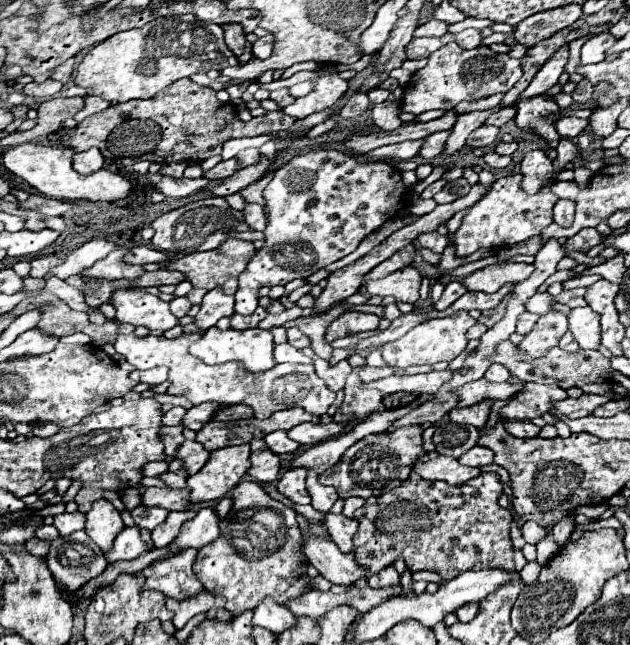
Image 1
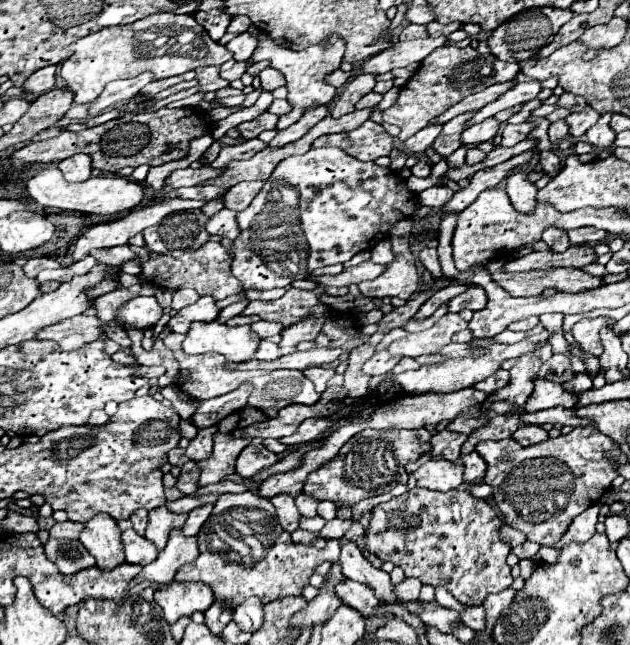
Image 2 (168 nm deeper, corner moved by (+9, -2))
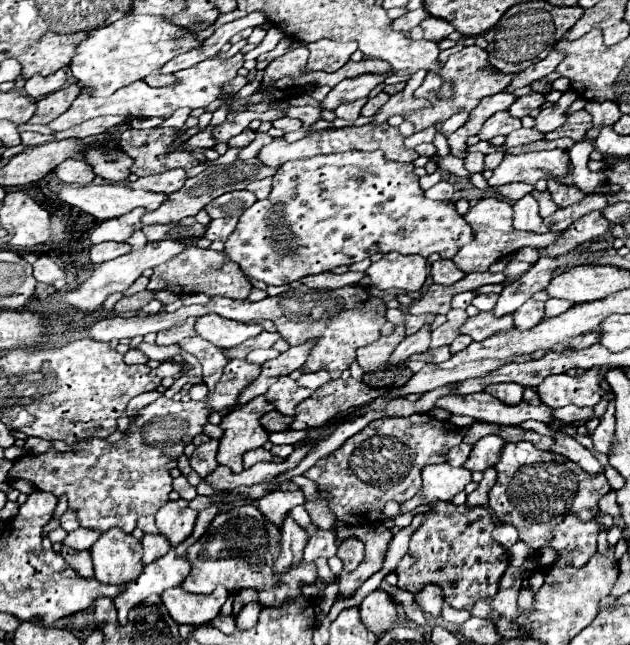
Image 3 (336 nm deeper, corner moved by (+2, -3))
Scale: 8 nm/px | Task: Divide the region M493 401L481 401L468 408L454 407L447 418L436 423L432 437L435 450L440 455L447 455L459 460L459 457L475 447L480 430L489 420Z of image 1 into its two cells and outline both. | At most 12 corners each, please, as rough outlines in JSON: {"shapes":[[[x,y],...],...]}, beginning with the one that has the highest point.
{"shapes":[[[493,401],[454,407],[447,419],[484,429]],[[447,418],[436,423],[435,450],[459,460],[480,430]]]}

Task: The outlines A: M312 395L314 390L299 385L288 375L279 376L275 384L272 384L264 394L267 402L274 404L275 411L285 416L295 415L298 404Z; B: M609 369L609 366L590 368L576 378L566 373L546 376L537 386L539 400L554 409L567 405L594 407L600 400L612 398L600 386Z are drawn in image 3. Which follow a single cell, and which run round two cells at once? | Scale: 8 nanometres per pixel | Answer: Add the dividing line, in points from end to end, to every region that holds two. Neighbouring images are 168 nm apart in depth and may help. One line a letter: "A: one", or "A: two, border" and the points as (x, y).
A: one
B: one

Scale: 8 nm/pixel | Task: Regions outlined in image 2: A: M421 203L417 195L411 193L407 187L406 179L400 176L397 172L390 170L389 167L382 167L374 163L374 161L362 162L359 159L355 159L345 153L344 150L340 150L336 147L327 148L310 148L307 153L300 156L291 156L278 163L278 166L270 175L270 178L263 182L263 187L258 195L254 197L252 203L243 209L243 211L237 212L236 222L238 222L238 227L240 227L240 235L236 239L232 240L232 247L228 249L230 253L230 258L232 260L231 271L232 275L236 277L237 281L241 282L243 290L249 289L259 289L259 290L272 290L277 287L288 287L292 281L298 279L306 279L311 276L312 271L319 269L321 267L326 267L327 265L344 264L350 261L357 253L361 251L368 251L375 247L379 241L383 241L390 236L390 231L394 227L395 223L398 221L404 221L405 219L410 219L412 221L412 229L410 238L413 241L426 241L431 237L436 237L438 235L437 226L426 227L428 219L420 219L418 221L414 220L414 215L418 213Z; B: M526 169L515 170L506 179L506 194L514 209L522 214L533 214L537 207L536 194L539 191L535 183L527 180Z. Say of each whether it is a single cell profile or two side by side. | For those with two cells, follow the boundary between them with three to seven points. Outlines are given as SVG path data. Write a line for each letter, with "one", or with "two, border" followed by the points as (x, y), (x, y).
A: one
B: one

